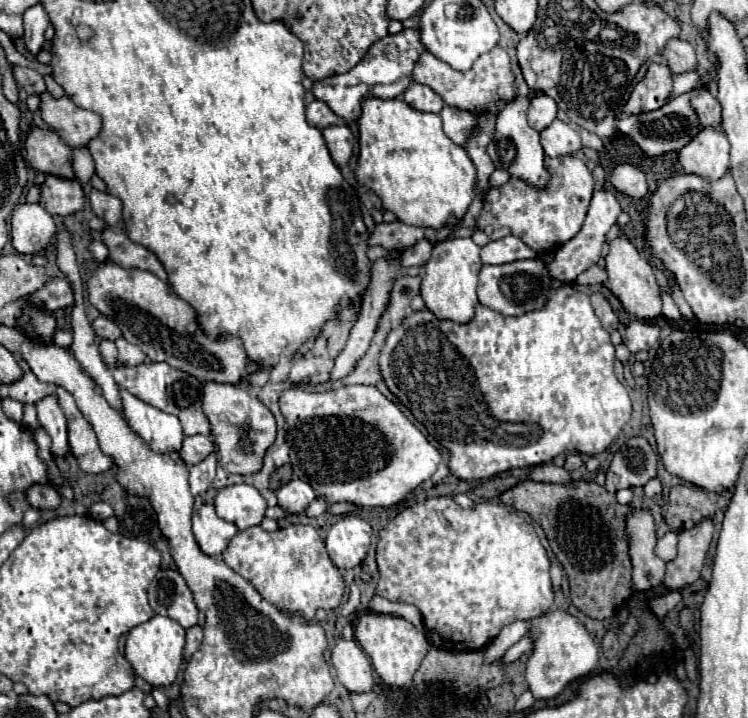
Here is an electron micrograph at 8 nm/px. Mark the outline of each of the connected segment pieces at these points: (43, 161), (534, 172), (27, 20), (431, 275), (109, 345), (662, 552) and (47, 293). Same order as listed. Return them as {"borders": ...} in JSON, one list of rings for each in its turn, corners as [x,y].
{"borders":[[[[32,127],[26,137],[26,159],[36,171],[74,179],[70,153],[72,149],[64,145],[58,133],[52,129]]],[[[514,99],[504,107],[504,111],[496,119],[496,137],[488,145],[488,155],[492,157],[496,169],[506,169],[512,179],[522,179],[534,189],[546,189],[550,183],[550,173],[546,169],[546,155],[540,145],[540,133],[534,131],[526,121],[528,101]]],[[[36,5],[36,7],[30,7],[26,13],[24,13],[24,47],[32,53],[32,55],[38,55],[46,43],[44,39],[44,31],[48,27],[50,19],[48,19],[48,13],[44,11],[42,5]]],[[[452,239],[434,245],[430,261],[424,265],[424,279],[420,287],[420,295],[426,307],[438,317],[454,323],[468,323],[474,317],[474,309],[478,305],[476,285],[478,273],[482,269],[480,247],[470,239]]],[[[102,339],[100,341],[100,355],[104,359],[104,363],[108,367],[114,367],[116,365],[116,355],[118,355],[118,349],[114,345],[114,341],[108,341],[108,339]]],[[[668,531],[666,535],[658,537],[658,543],[656,543],[656,555],[662,559],[662,561],[672,561],[676,557],[676,541],[678,541],[678,535],[674,531]]],[[[52,279],[52,283],[46,283],[40,291],[34,291],[28,295],[32,303],[42,303],[48,311],[56,311],[62,307],[74,305],[74,291],[70,281],[66,279]]]]}

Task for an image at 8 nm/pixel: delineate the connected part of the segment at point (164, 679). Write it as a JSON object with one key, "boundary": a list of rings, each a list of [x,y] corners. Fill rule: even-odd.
{"boundary":[[[154,615],[150,621],[134,627],[126,639],[126,659],[134,667],[136,675],[146,679],[154,687],[168,687],[174,683],[180,665],[182,665],[182,649],[184,649],[184,627],[180,627],[170,617]]]}

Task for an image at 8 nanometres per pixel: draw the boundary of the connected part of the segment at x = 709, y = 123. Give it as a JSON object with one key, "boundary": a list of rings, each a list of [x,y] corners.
{"boundary":[[[704,91],[704,95],[700,95],[700,99],[692,101],[692,105],[696,107],[698,115],[702,117],[702,121],[700,121],[702,127],[712,127],[716,131],[722,131],[722,109],[710,91]]]}

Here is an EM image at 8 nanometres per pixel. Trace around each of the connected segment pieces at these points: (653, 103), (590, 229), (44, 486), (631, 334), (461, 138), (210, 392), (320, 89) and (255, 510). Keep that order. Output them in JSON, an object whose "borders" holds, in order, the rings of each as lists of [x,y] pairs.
{"borders":[[[[652,63],[644,75],[644,79],[634,87],[624,113],[638,115],[644,111],[654,111],[662,107],[672,93],[672,71],[664,63]]],[[[596,191],[596,193],[594,193],[582,229],[578,231],[576,237],[572,237],[572,239],[566,241],[564,245],[560,245],[558,251],[556,251],[554,261],[548,263],[548,269],[552,271],[552,277],[554,277],[558,283],[566,283],[566,281],[572,283],[582,271],[586,271],[590,265],[598,263],[602,245],[604,245],[604,241],[606,241],[606,233],[608,233],[610,227],[616,223],[616,217],[620,215],[620,211],[622,211],[622,209],[620,209],[620,205],[618,205],[614,193],[610,193],[610,191]]],[[[34,483],[26,491],[26,503],[38,511],[56,509],[60,505],[60,501],[62,501],[60,493],[48,483]]],[[[632,319],[626,325],[626,347],[630,349],[630,353],[650,349],[652,345],[658,343],[658,337],[660,337],[660,327],[654,323]]],[[[444,107],[440,111],[440,117],[442,117],[442,123],[444,123],[444,133],[454,143],[466,145],[468,131],[476,125],[476,117],[474,115],[468,115],[466,111],[456,111],[452,107]]],[[[204,383],[202,409],[210,421],[212,439],[218,445],[222,469],[238,475],[258,473],[262,469],[268,447],[276,439],[276,421],[270,409],[264,403],[260,403],[254,395],[246,393],[244,389],[236,385],[220,385],[220,383]]],[[[402,29],[394,37],[388,35],[388,37],[380,39],[378,43],[374,43],[370,47],[368,55],[364,55],[364,59],[352,71],[348,71],[344,75],[334,75],[332,79],[316,81],[312,93],[316,99],[324,99],[324,103],[328,103],[328,107],[332,107],[332,111],[336,111],[336,115],[340,115],[342,119],[352,123],[360,117],[362,101],[366,97],[378,97],[378,99],[400,97],[412,83],[414,63],[418,61],[418,57],[424,51],[426,51],[426,47],[420,41],[420,31]]],[[[240,483],[224,487],[214,497],[216,513],[238,525],[238,529],[248,529],[260,525],[266,511],[266,499],[252,485]]]]}

